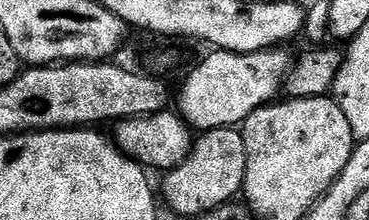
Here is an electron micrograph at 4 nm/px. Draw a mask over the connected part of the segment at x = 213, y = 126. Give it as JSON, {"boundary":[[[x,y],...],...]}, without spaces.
{"boundary":[[[286,49],[258,50],[248,54],[238,54],[228,50],[215,50],[211,52],[204,62],[199,62],[187,74],[179,94],[177,90],[177,113],[182,116],[184,122],[192,131],[225,130],[238,127],[259,106],[265,106],[269,102],[276,101],[278,90],[284,87],[287,81],[287,72],[291,68],[292,55],[286,54]]]}

